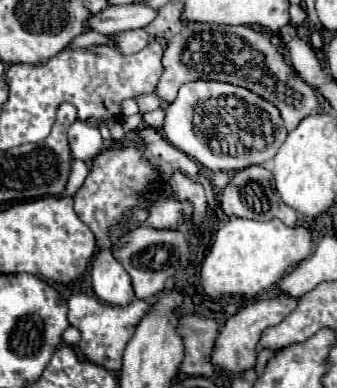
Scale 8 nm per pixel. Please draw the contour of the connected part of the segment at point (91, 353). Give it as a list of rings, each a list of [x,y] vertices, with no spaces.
[[[84,292],[74,294],[68,304],[70,304],[68,320],[82,334],[78,350],[86,356],[86,360],[90,360],[90,362],[94,362],[94,364],[98,364],[110,372],[120,372],[126,342],[132,338],[132,332],[136,330],[138,322],[146,316],[146,312],[152,306],[146,304],[144,300],[134,300],[128,306],[112,306],[112,304],[106,304],[98,298],[92,298]]]

